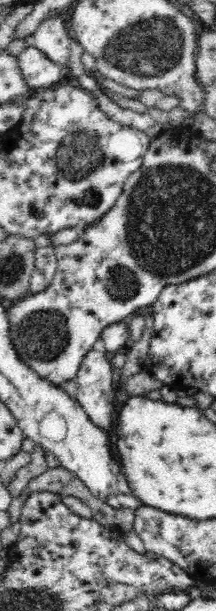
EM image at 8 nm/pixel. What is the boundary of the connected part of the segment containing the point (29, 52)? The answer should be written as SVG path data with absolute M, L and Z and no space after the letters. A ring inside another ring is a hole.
M30 42L16 56L16 63L20 68L20 74L28 87L35 89L52 88L56 86L62 76L61 68L58 63L53 63L45 53Z

